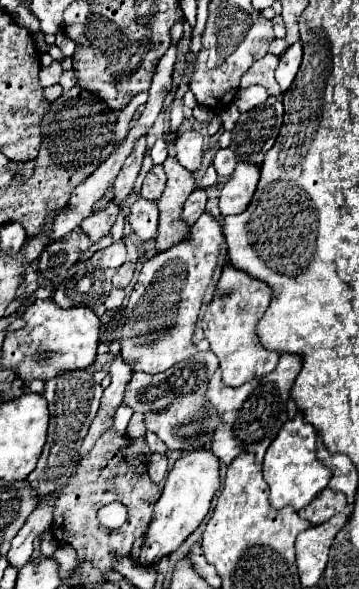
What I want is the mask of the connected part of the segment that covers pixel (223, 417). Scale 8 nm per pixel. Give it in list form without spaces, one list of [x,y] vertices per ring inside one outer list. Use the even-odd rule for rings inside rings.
[[[283,353],[279,359],[279,365],[275,371],[261,379],[253,379],[241,387],[227,387],[221,381],[221,371],[217,369],[215,375],[209,381],[207,393],[205,393],[205,407],[213,407],[217,411],[219,425],[213,431],[213,453],[229,465],[239,453],[249,451],[255,455],[257,465],[263,463],[263,455],[271,441],[277,437],[277,421],[279,429],[287,421],[287,399],[289,389],[293,385],[293,379],[297,377],[297,371],[301,369],[301,359],[297,355]]]

